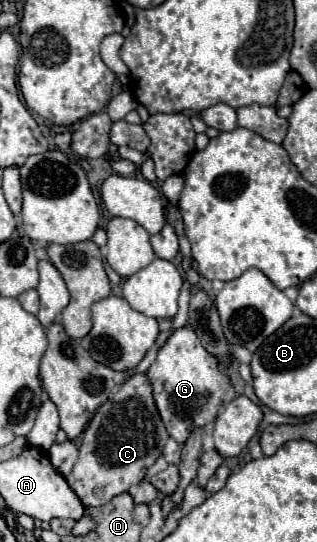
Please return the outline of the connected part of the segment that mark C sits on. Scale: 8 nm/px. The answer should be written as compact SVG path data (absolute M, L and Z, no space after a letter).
M135 373L119 391L103 403L81 437L79 459L67 477L69 487L77 493L85 507L109 503L115 495L129 491L131 485L143 481L147 469L161 455L169 433L159 417L153 401L153 389L147 373Z

